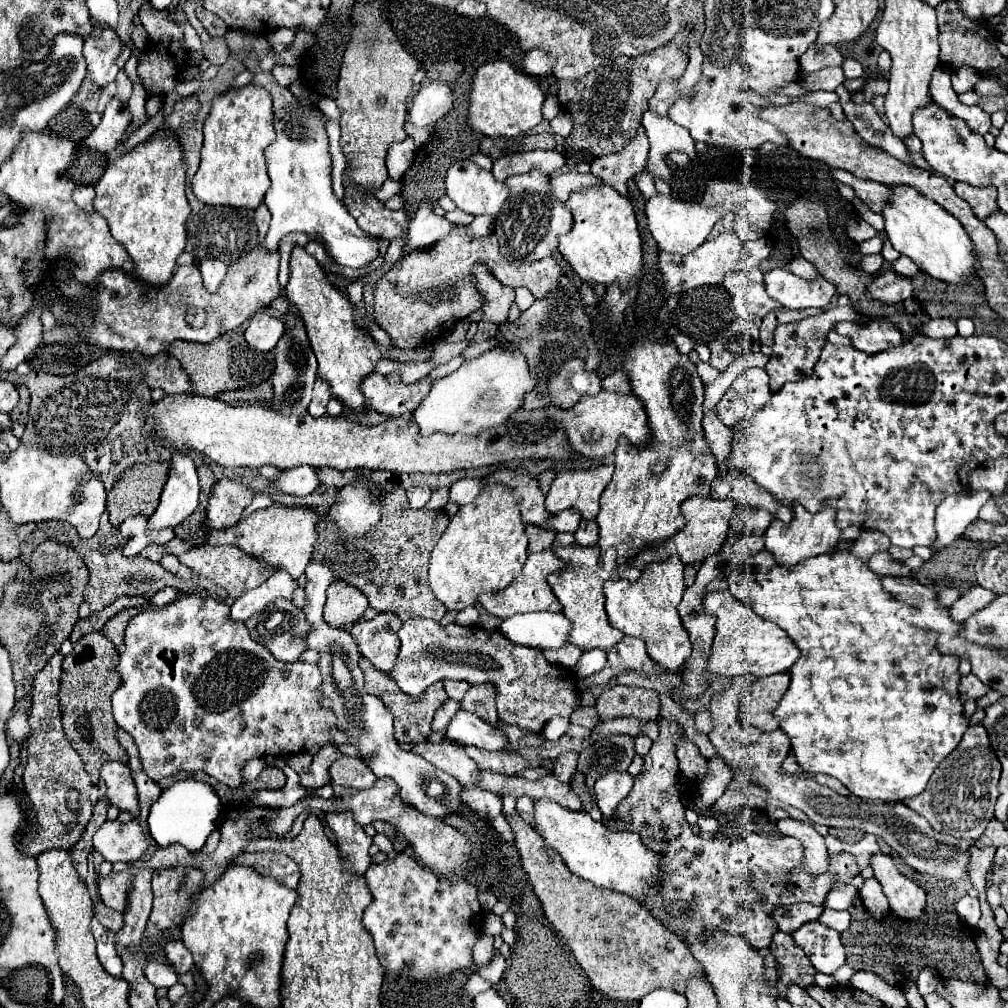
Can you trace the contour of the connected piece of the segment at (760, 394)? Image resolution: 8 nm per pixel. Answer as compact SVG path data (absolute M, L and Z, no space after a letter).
M746 369L734 381L734 387L738 387L740 393L748 395L752 399L752 403L756 403L756 407L762 407L772 397L770 377L764 369Z

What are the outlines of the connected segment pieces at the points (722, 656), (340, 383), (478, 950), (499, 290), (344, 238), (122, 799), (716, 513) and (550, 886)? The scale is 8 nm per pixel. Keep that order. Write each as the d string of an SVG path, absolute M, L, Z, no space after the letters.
M730 591L708 593L708 597L704 599L704 609L714 613L716 617L716 637L706 667L708 673L722 673L726 677L746 673L754 677L768 677L776 673L786 673L798 661L800 649L792 643L792 639L786 637L786 633L778 625L762 619L750 605L736 601Z
M294 247L290 257L290 281L286 285L286 297L290 305L298 309L298 315L304 321L308 341L318 359L318 377L330 385L330 395L340 399L346 409L352 413L362 413L366 405L364 393L360 393L360 381L364 381L368 373L374 373L382 353L368 333L356 329L350 301L342 291L332 287L318 261L302 247Z
M481 932L472 949L475 965L480 968L489 963L495 953L494 938Z
M476 265L472 269L472 275L478 291L484 293L484 305L478 311L474 311L468 319L474 323L480 321L490 321L496 325L506 323L510 305L514 303L514 289L504 287L500 281L496 281L496 277L484 265Z
M298 105L286 107L286 109L274 113L272 125L276 131L276 139L266 149L268 175L272 179L272 187L268 189L268 193L264 197L264 205L272 213L272 223L270 223L268 235L264 237L264 245L268 247L268 251L276 249L278 241L284 235L302 231L314 239L322 237L322 241L328 245L328 251L336 259L338 265L352 267L352 269L362 269L362 267L370 265L380 255L380 245L378 245L376 237L372 237L370 233L366 233L364 229L358 227L356 219L348 213L344 203L332 191L332 157L328 153L328 133L326 133L326 123L322 119L322 113L316 109L298 107Z
M108 761L104 763L100 777L104 779L104 785L106 785L108 803L118 807L120 811L128 811L134 817L138 817L140 815L138 791L136 791L136 783L132 781L128 765L118 761Z
M690 497L682 503L682 513L688 521L688 525L676 533L672 537L672 541L660 545L660 547L650 547L650 549L642 549L642 553L638 553L636 561L642 561L646 565L662 561L668 557L668 553L676 553L682 563L686 565L694 565L694 563L702 563L706 557L718 553L728 537L728 529L730 529L730 517L734 517L736 511L736 503L732 499L724 499L724 501L714 501L714 499L702 499L702 497Z
M518 811L512 815L506 815L506 821L512 827L514 845L520 853L522 869L530 881L532 893L540 901L544 917L548 917L548 921L552 921L552 925L556 925L556 929L560 929L560 937L566 941L566 945L572 951L572 957L582 967L582 971L588 975L588 979L596 991L600 991L606 997L616 999L616 1001L638 1001L640 1003L640 999L644 995L648 995L650 991L660 989L660 987L672 989L676 993L684 993L686 983L692 975L704 975L702 965L692 957L688 945L684 941L680 941L678 935L670 933L664 925L660 925L660 921L656 921L638 903L638 899L622 895L618 891L600 889L600 887L592 885L590 881L570 873L568 867L564 865L562 857L556 855L554 849L544 845L540 835L522 819L522 815Z

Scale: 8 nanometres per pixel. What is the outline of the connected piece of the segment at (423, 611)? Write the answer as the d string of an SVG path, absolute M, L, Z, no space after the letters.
M394 487L384 493L382 517L378 525L364 537L346 539L340 537L330 517L318 519L318 541L314 545L312 559L324 561L332 569L332 581L340 579L360 589L370 607L380 613L396 613L402 621L410 617L440 621L446 613L444 605L434 597L428 585L428 559L438 541L446 531L450 517L444 509L412 509L402 487Z

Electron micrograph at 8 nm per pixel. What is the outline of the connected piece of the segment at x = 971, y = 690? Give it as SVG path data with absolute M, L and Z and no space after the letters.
M970 673L970 675L966 675L966 677L960 679L958 691L960 691L962 699L966 701L966 699L978 699L978 697L986 695L990 689L988 689L988 685L984 685L976 675Z

